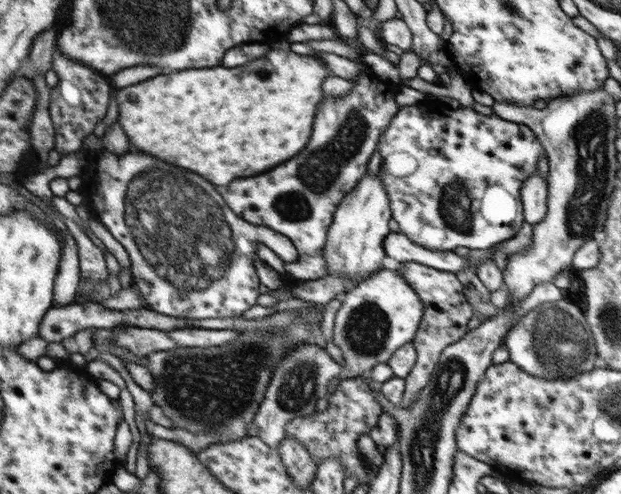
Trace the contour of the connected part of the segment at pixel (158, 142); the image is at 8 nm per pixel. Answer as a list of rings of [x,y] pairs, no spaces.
[[[275,47],[245,67],[185,69],[171,75],[157,75],[117,91],[119,123],[129,137],[131,149],[195,171],[213,185],[229,185],[237,177],[259,175],[295,157],[309,141],[315,119],[313,113],[325,96],[323,81],[332,74],[323,62],[313,57],[297,55],[287,47]]]

